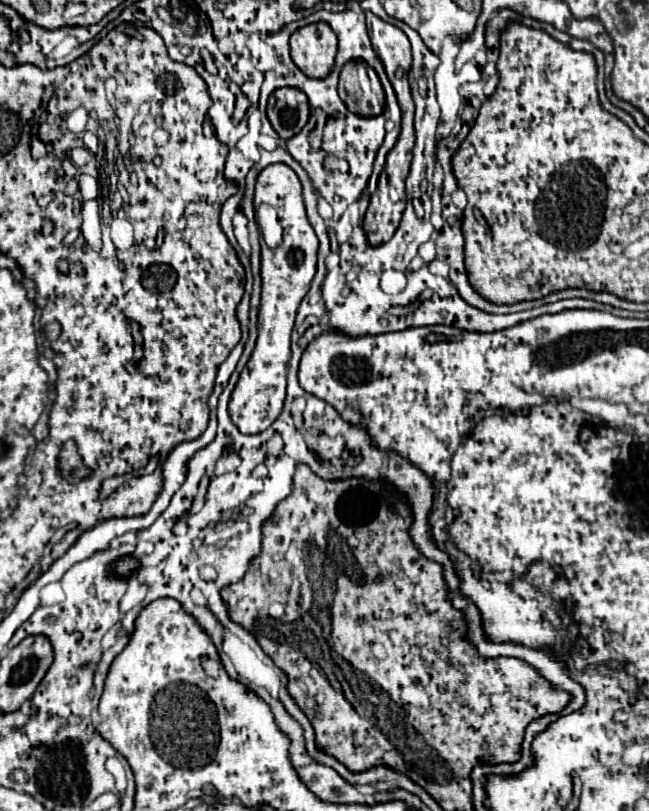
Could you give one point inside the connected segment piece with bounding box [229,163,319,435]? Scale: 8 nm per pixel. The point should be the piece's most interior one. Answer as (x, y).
(287, 270)

